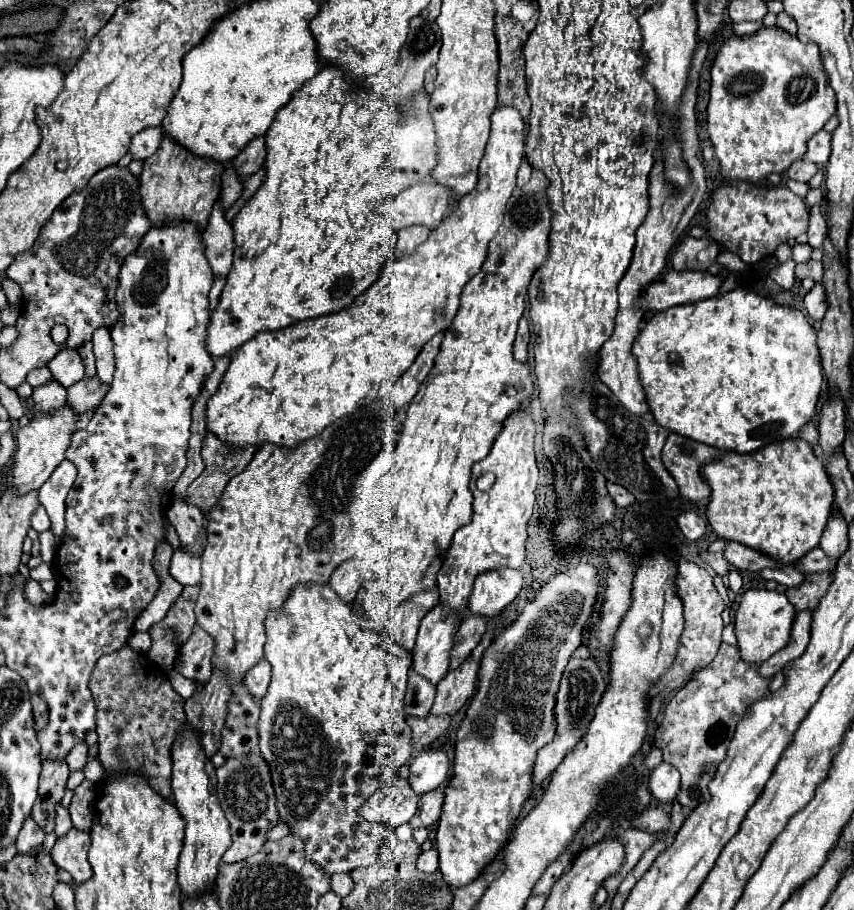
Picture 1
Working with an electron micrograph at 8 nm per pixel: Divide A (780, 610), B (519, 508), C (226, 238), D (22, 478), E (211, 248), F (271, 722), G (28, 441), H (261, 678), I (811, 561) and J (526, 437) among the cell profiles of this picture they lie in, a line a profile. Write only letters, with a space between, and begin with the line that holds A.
A
B J
C E
D G
F
H
I

